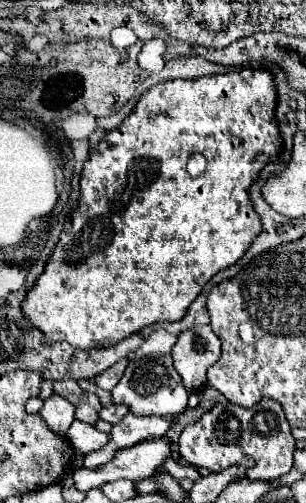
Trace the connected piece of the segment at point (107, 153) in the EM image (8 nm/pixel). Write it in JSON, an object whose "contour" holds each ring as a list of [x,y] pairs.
{"contour":[[[242,69],[234,73],[222,73],[222,75],[206,75],[196,79],[174,79],[174,81],[162,81],[150,87],[140,101],[136,103],[134,111],[118,125],[116,129],[108,131],[108,139],[104,139],[90,155],[90,159],[84,163],[80,187],[82,187],[82,201],[80,207],[72,213],[72,229],[64,231],[60,235],[60,241],[44,269],[44,273],[38,277],[36,285],[28,291],[22,311],[26,311],[26,317],[42,329],[46,335],[46,343],[54,341],[68,341],[74,347],[80,349],[94,349],[94,347],[110,347],[118,341],[126,339],[128,335],[138,333],[142,327],[158,323],[158,321],[180,321],[190,303],[200,295],[202,287],[214,277],[218,271],[228,269],[234,265],[252,245],[252,241],[262,233],[262,221],[260,215],[254,211],[248,189],[258,179],[260,171],[266,163],[278,161],[278,155],[282,151],[282,137],[276,121],[276,105],[278,105],[278,91],[274,85],[274,75],[268,69]]]}

